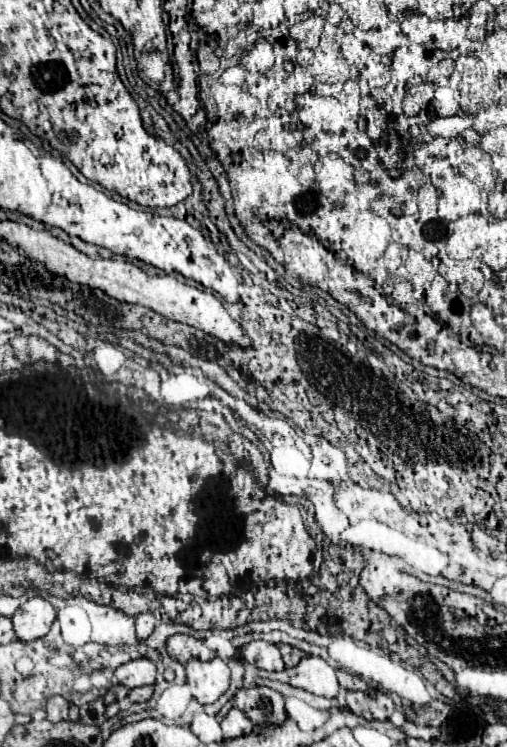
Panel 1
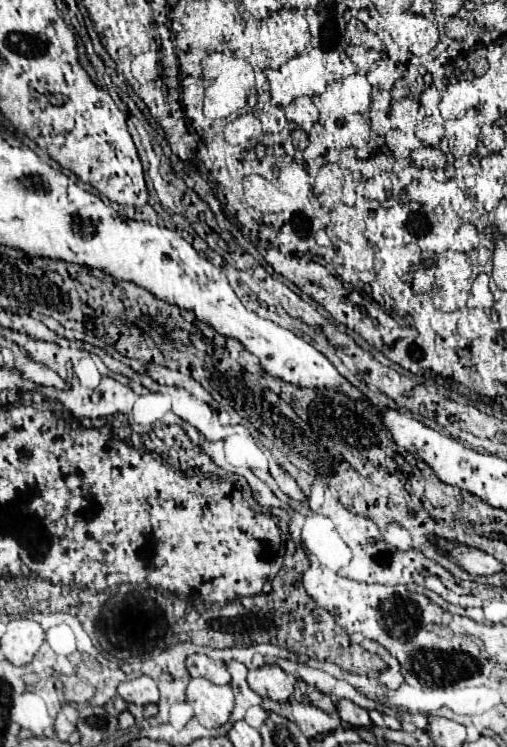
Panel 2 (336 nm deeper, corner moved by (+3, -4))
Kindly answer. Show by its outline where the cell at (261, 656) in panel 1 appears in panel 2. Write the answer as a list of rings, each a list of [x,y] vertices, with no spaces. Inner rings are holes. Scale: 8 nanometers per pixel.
[[[263,665],[249,669],[247,683],[255,693],[283,703],[291,697],[295,679],[289,677],[279,665]]]

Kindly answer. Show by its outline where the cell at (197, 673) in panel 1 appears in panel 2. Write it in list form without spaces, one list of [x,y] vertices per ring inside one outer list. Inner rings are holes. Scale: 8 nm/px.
[[[203,677],[189,681],[187,701],[193,707],[197,721],[207,729],[227,723],[235,705],[235,697],[229,685],[215,685]]]

